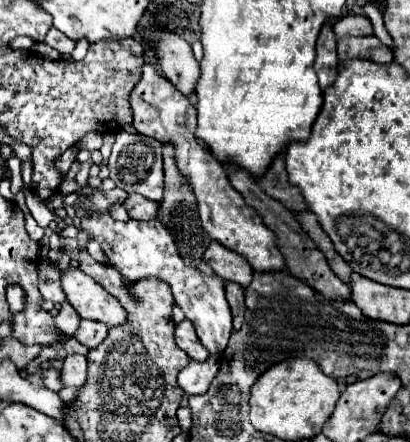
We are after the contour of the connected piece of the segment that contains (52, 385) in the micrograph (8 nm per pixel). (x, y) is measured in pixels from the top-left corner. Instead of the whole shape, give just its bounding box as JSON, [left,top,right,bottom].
[41,366,62,392]

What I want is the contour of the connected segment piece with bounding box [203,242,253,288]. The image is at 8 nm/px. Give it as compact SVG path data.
M211 242L203 260L213 268L213 272L219 278L229 280L229 282L237 282L243 288L247 288L251 284L251 278L253 278L251 264L241 254L227 250L219 242Z

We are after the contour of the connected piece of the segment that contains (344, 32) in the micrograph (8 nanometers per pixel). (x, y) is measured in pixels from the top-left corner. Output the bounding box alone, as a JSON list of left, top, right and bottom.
[333,14,375,38]

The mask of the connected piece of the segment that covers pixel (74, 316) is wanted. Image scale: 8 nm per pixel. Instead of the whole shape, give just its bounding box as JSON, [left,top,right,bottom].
[55,302,81,336]

